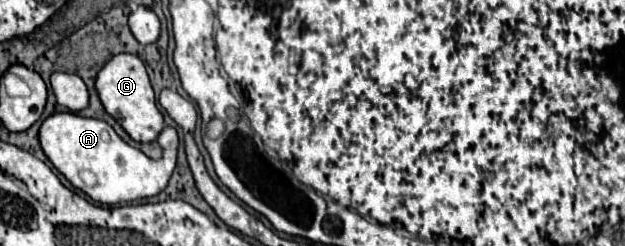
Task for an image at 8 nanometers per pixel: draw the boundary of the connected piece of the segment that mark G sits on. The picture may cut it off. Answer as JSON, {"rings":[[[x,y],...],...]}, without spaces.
{"rings":[[[129,53],[115,55],[99,71],[95,87],[97,87],[97,93],[101,97],[105,111],[131,135],[131,139],[135,139],[139,143],[151,143],[159,137],[159,133],[165,127],[165,119],[163,119],[161,111],[157,109],[149,75],[139,57],[129,55]]]}

